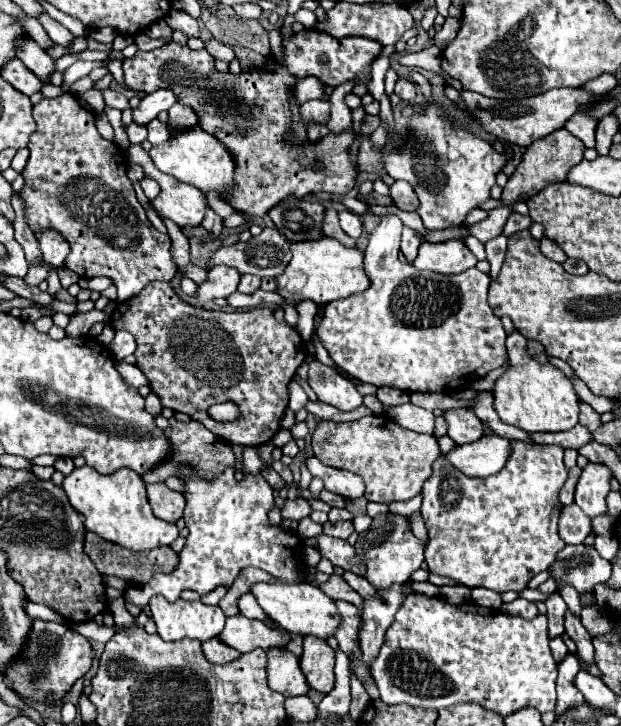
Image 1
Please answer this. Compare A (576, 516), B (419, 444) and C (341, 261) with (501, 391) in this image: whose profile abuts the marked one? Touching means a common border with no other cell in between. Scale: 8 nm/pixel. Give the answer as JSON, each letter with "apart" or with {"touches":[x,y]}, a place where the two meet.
{"A":"apart","B":"apart","C":"apart"}

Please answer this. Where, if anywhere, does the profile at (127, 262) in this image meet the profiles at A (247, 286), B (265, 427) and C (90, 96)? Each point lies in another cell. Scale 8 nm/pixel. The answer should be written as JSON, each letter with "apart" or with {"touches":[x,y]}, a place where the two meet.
{"A":"apart","B":{"touches":[144,288]},"C":{"touches":[85,107]}}

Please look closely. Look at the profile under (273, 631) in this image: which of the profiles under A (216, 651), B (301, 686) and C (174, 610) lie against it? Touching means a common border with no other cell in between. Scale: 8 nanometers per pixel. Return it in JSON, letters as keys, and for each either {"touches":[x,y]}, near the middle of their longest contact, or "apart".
{"A":{"touches":[229,645]},"B":{"touches":[275,646]},"C":{"touches":[224,627]}}

